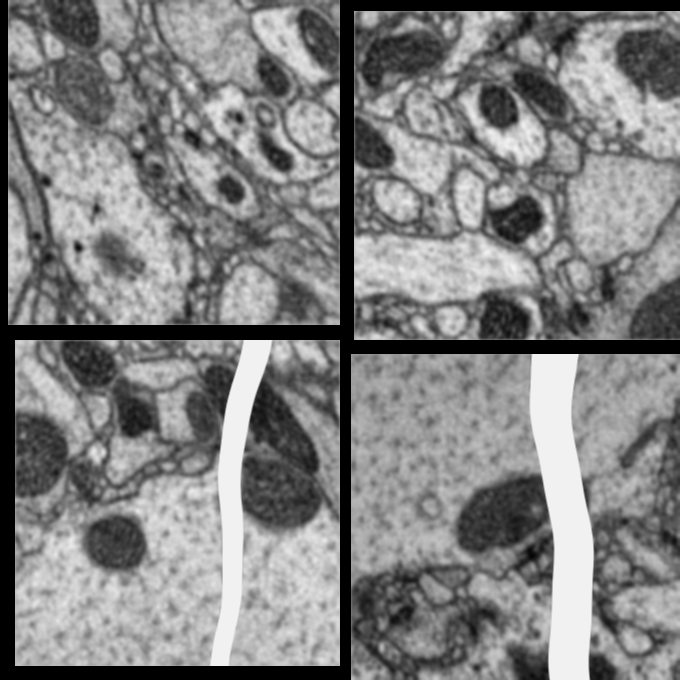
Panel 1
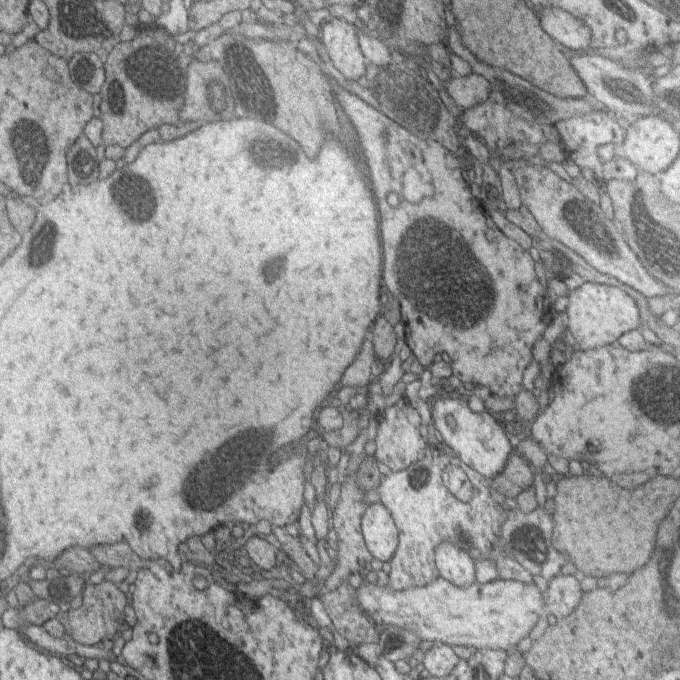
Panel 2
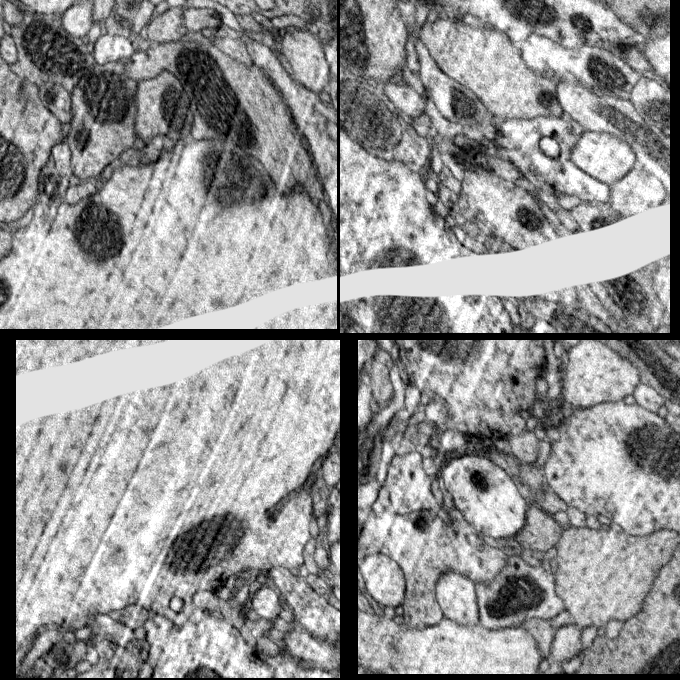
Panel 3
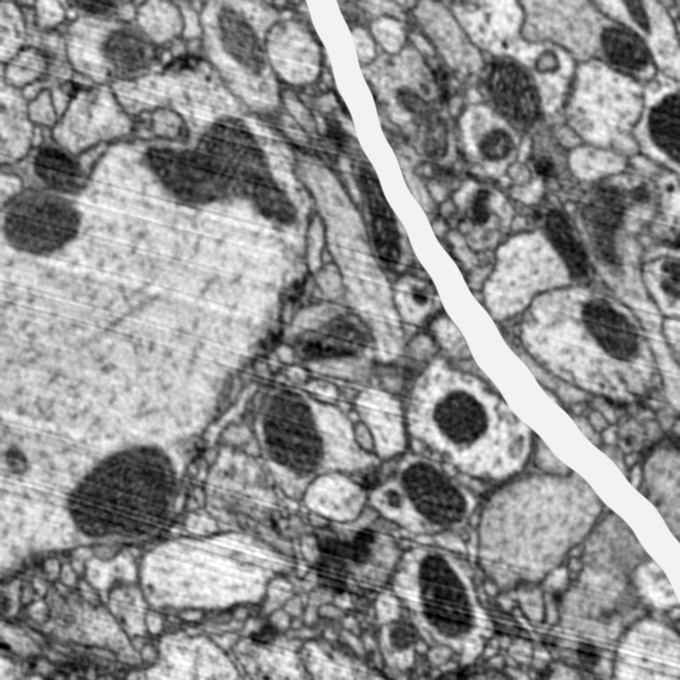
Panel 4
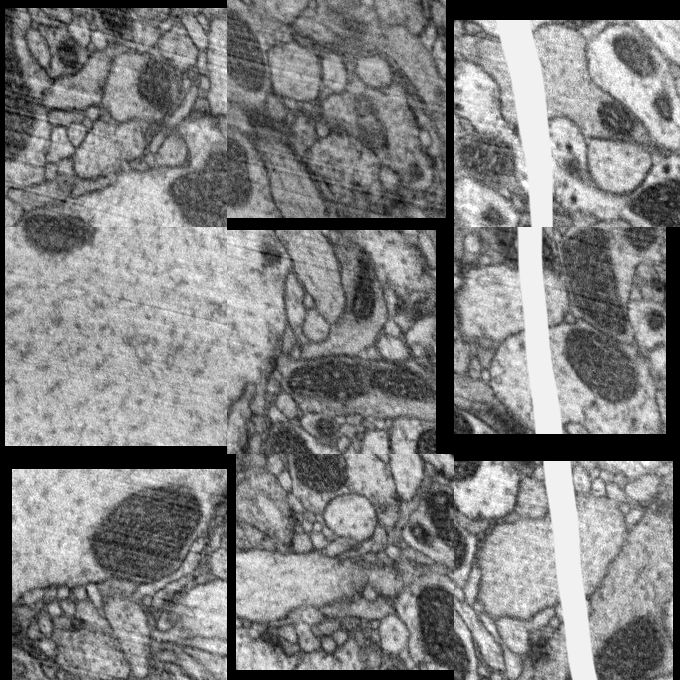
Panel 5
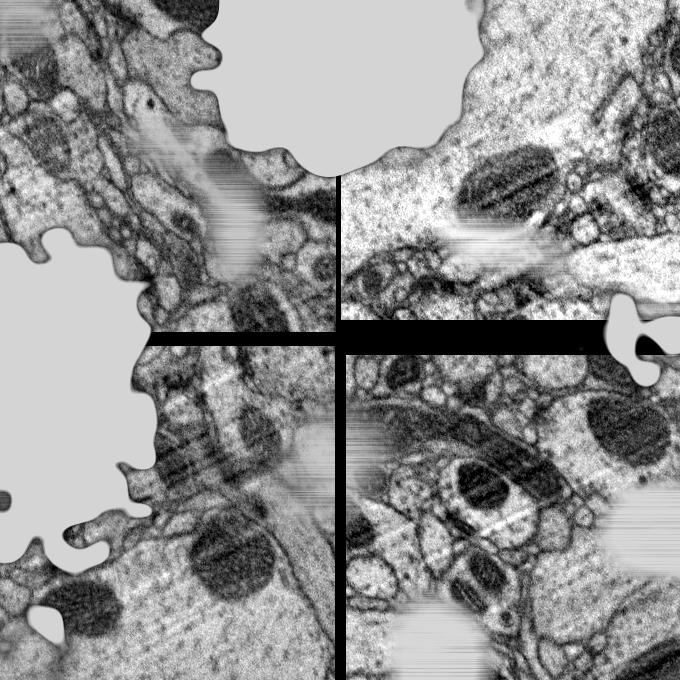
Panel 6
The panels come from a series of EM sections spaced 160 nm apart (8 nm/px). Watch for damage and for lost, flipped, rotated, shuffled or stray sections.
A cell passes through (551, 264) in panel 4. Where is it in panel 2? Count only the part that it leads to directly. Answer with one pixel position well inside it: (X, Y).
(599, 314)

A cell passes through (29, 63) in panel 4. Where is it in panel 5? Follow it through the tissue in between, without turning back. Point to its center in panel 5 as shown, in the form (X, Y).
(85, 90)

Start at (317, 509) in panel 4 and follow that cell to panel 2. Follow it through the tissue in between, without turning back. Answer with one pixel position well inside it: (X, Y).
(382, 536)

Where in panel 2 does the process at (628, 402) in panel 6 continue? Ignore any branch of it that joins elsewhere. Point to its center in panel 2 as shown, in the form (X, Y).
(638, 416)

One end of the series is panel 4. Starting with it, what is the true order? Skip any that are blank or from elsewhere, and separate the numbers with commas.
4, 5, 6, 1, 3, 2

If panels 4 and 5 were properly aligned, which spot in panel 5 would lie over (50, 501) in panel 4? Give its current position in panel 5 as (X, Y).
(55, 538)

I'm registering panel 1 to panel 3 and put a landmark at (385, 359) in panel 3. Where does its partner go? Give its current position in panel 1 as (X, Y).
(59, 295)

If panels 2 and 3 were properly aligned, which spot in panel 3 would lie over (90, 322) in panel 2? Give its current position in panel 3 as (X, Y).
(85, 352)

